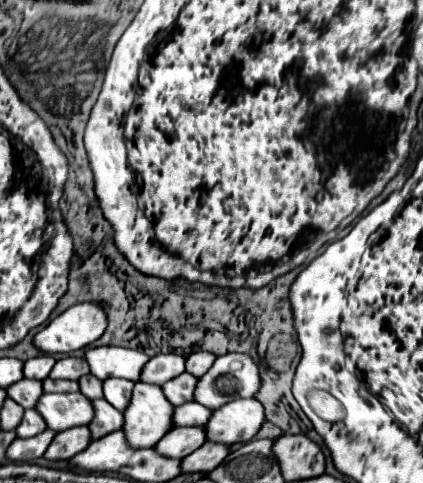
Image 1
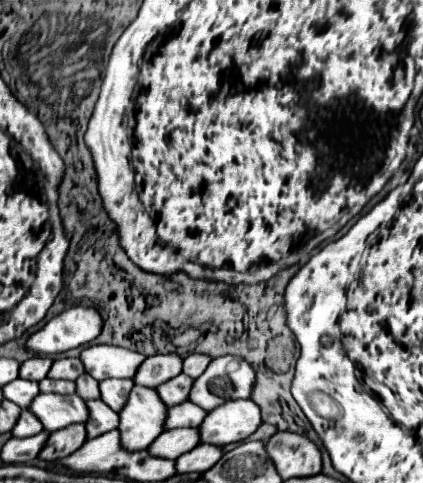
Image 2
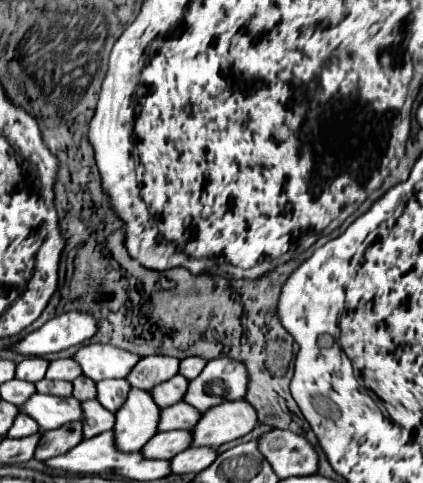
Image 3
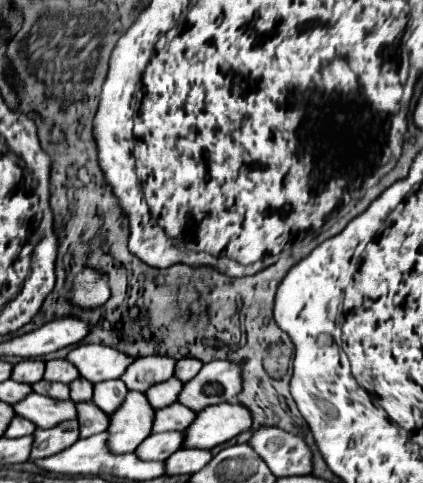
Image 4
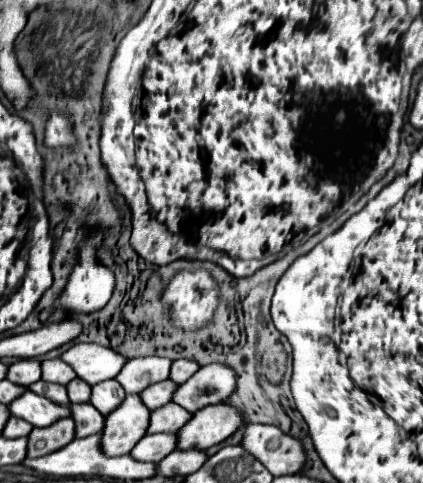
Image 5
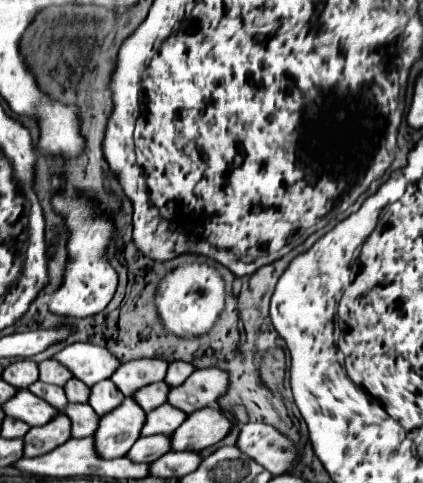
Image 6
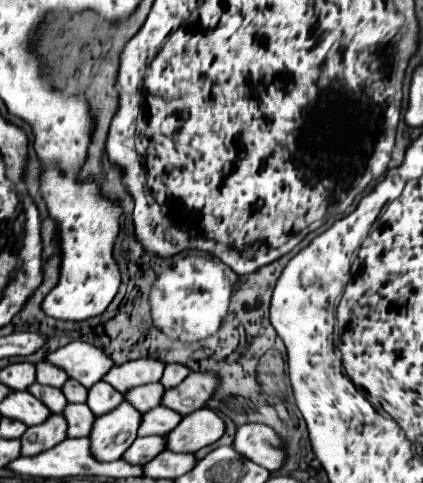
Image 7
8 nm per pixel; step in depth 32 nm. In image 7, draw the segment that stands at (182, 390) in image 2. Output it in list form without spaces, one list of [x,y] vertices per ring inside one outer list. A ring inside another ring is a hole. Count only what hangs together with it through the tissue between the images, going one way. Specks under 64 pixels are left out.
[[[146,384],[146,386],[138,386],[138,388],[130,390],[128,394],[124,394],[124,398],[144,414],[144,412],[160,406],[164,392],[166,392],[166,388],[162,384]]]

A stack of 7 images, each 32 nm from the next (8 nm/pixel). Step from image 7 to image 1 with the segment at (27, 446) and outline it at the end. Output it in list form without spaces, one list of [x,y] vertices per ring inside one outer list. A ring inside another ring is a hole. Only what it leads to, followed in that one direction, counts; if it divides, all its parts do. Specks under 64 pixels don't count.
[[[76,426],[76,428],[64,430],[64,432],[56,434],[56,438],[48,446],[44,458],[68,460],[68,458],[76,456],[78,452],[84,452],[84,448],[88,448],[90,442],[92,442],[92,434],[90,434],[88,426]]]

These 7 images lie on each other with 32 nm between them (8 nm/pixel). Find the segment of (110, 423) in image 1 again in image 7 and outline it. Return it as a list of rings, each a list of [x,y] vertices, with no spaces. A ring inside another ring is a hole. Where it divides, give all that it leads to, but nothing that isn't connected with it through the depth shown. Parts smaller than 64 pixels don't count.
[[[68,404],[64,408],[64,416],[68,420],[70,438],[82,438],[82,436],[88,436],[88,432],[92,432],[92,424],[96,416],[86,404]]]

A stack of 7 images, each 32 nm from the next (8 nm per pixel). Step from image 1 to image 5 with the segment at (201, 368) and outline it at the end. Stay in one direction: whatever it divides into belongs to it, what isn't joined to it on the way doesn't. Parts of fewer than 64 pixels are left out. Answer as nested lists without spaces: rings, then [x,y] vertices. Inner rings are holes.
[[[176,360],[172,364],[172,372],[170,372],[170,380],[176,380],[178,384],[184,384],[192,374],[196,374],[200,370],[200,364],[194,360]]]

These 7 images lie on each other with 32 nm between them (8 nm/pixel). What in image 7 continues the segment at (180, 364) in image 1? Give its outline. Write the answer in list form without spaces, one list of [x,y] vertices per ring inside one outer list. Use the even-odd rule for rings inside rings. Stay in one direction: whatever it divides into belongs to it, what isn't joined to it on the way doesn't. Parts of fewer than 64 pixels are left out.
[[[152,358],[132,360],[132,362],[126,362],[126,364],[112,368],[110,374],[104,380],[110,382],[116,390],[120,390],[124,394],[124,392],[128,392],[136,386],[160,382],[164,368],[166,368],[166,364],[160,362],[160,360],[152,360]]]

